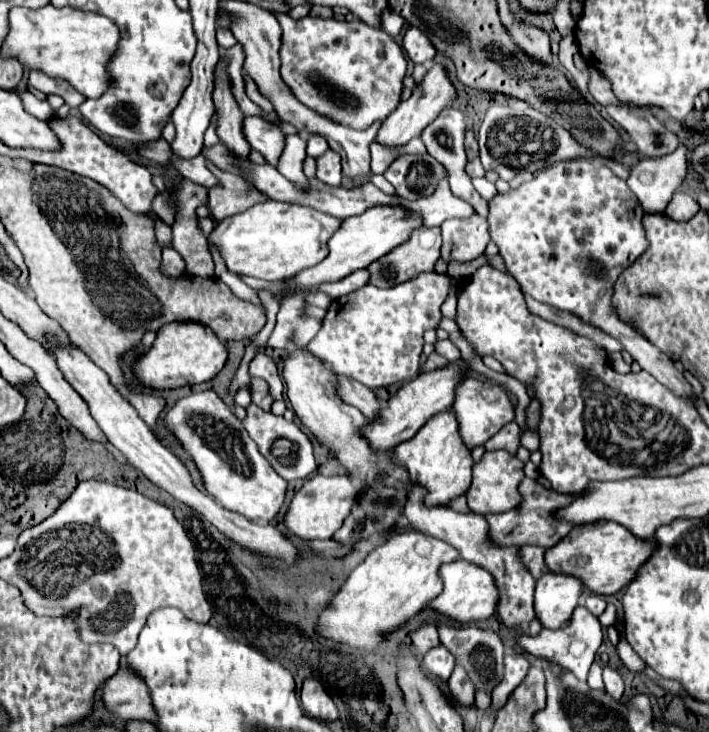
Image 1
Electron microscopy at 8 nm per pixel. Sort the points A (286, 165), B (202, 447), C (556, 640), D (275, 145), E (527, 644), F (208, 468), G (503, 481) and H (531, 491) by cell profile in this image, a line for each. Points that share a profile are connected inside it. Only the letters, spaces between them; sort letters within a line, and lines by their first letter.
A
B F
C E
D
G
H

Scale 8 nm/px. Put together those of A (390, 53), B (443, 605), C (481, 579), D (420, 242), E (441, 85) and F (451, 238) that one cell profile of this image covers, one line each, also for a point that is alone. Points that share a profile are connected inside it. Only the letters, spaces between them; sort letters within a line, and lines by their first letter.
A
B C
D
E
F

